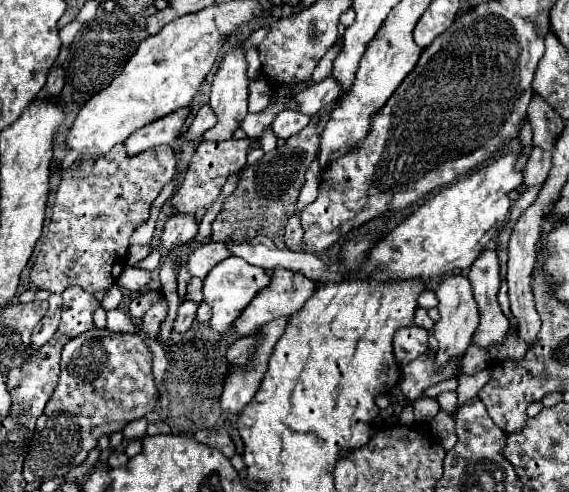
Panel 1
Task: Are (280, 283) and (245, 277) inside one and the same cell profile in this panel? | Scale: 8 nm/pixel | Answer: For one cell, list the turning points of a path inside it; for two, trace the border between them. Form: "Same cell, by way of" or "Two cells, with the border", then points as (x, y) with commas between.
Two cells, with the border (234, 331), (235, 321), (243, 314), (247, 305), (250, 305), (252, 300), (265, 287), (269, 286), (270, 278)

